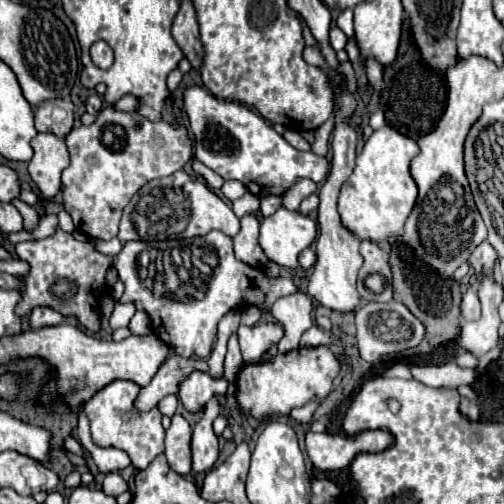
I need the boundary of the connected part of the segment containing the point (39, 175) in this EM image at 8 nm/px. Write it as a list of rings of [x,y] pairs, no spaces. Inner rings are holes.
[[[38,133],[32,139],[32,149],[34,157],[28,165],[28,173],[40,189],[40,201],[48,201],[60,191],[60,173],[70,163],[66,143],[52,133]]]

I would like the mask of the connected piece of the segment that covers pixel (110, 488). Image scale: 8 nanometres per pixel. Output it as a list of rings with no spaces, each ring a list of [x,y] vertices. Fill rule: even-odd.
[[[108,473],[108,475],[104,477],[102,489],[104,489],[104,493],[106,493],[106,495],[118,497],[120,493],[128,491],[128,483],[122,479],[122,475],[118,475],[118,473]]]

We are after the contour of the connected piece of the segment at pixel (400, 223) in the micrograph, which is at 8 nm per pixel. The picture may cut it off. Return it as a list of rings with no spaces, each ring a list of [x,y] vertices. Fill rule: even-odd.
[[[382,127],[370,135],[362,151],[356,157],[356,167],[352,177],[342,185],[338,199],[338,213],[342,225],[350,229],[358,239],[368,239],[382,243],[402,231],[416,197],[418,187],[410,177],[408,163],[418,155],[418,145],[414,139],[400,135],[392,127]]]

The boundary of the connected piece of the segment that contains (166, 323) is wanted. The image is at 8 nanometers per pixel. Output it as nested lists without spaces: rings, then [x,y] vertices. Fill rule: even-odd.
[[[210,231],[204,237],[176,241],[182,261],[190,261],[190,279],[180,281],[170,277],[168,269],[162,265],[162,251],[156,243],[146,241],[128,241],[122,251],[116,255],[114,267],[118,279],[124,283],[124,295],[120,301],[134,301],[136,309],[144,309],[150,315],[154,333],[166,343],[172,345],[180,357],[200,357],[206,359],[216,341],[218,321],[234,307],[256,305],[262,311],[270,311],[270,305],[280,295],[296,293],[292,279],[276,277],[270,279],[262,269],[244,265],[234,259],[232,239],[222,231]]]

